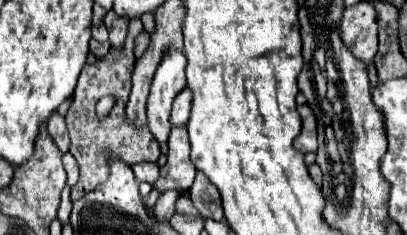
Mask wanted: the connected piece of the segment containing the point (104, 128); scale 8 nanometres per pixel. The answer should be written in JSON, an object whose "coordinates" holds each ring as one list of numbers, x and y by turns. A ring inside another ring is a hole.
{"coordinates":[[131,20,125,46,121,50,109,50,109,54,103,60,97,60,95,66,85,66,79,76,79,82,77,82,77,88,73,94,73,102,65,116,67,130,71,136,69,152,75,156,79,170,81,170,79,182,71,188,71,202,77,202,81,196,95,190,99,184,103,184,109,178,111,158,119,158,119,160,127,162,129,166,133,166,133,164,145,162,145,160,157,162,157,158,161,156,159,142,155,138,151,140,151,136,153,136,151,132,147,132,145,128,131,128,131,124,125,122,125,104,129,100,131,74,133,74,133,64,135,64,133,40,141,32,143,32,141,20],[103,94,113,94,115,106,109,112,109,116,103,122,99,122,97,114,95,114,95,104]]}

